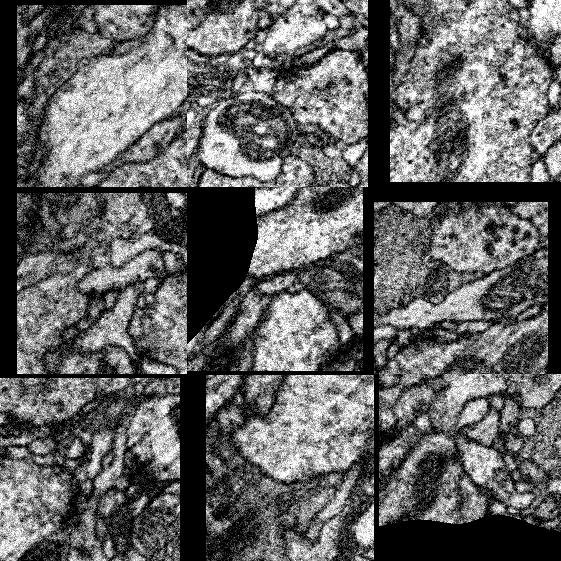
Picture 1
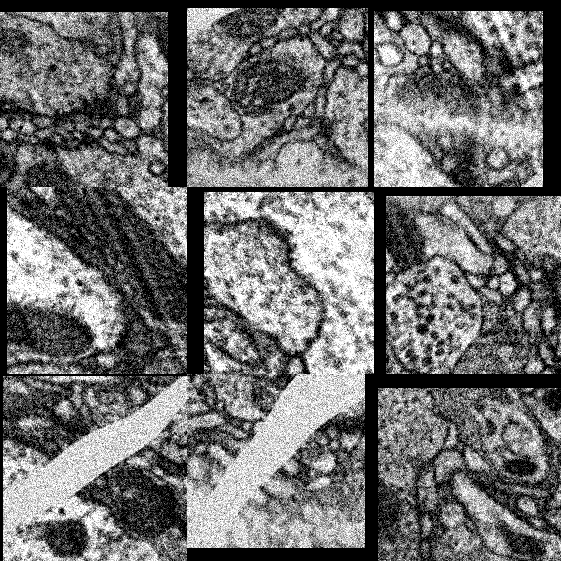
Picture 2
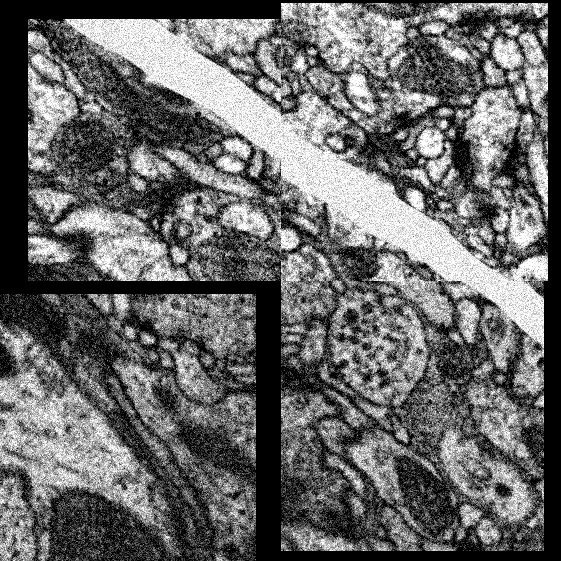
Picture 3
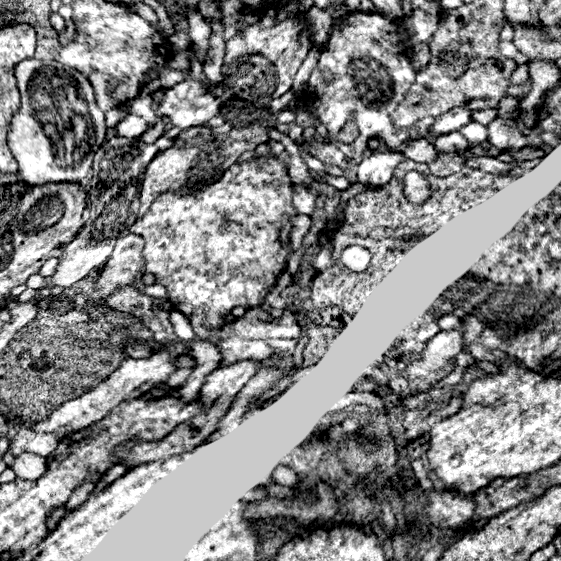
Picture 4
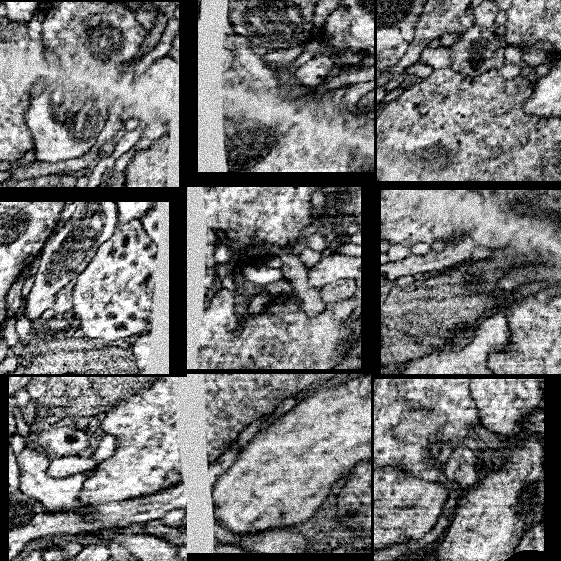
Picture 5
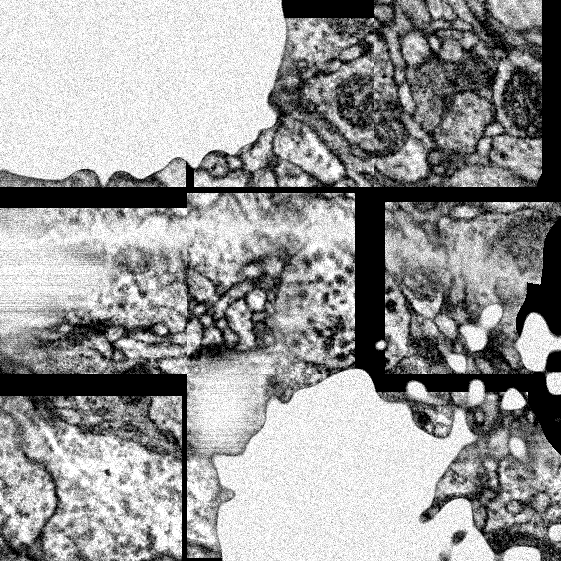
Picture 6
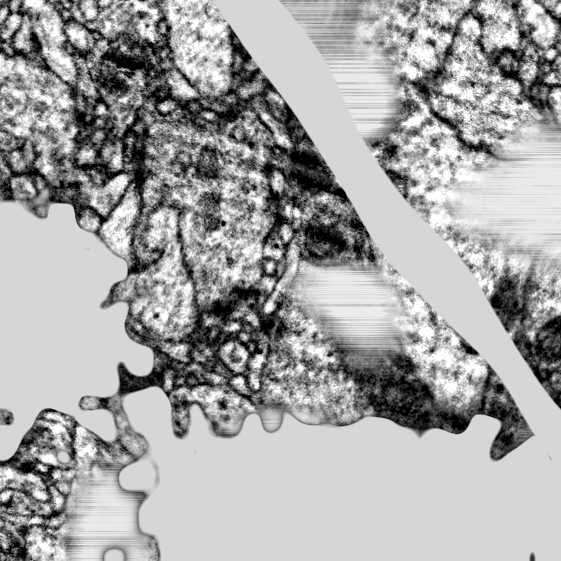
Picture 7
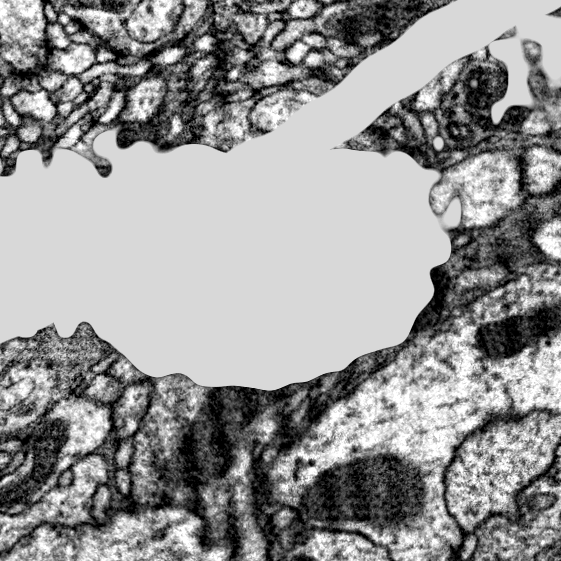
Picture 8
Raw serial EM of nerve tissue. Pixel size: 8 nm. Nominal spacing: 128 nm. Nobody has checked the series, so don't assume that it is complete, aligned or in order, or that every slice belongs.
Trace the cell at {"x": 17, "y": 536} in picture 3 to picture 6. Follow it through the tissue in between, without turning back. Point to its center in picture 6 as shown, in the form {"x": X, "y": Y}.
{"x": 13, "y": 497}

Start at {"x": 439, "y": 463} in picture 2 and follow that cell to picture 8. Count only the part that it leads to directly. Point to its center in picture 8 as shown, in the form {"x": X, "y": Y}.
{"x": 105, "y": 389}

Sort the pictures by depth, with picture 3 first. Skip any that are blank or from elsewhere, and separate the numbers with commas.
3, 8, 2, 7, 6, 5, 1, 4

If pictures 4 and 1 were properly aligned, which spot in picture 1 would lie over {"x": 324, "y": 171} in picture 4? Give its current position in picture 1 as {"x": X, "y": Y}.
{"x": 92, "y": 437}

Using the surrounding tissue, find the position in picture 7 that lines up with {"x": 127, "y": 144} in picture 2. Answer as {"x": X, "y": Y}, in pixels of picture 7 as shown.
{"x": 251, "y": 365}

